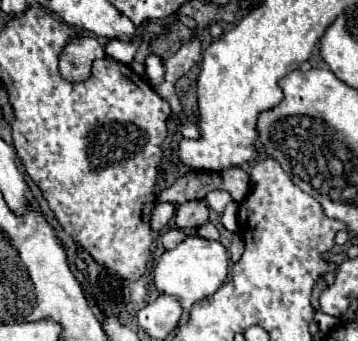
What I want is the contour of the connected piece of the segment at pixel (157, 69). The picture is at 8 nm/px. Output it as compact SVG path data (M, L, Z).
M150 55L146 58L146 76L149 83L154 88L164 80L164 68L161 59L156 55Z

